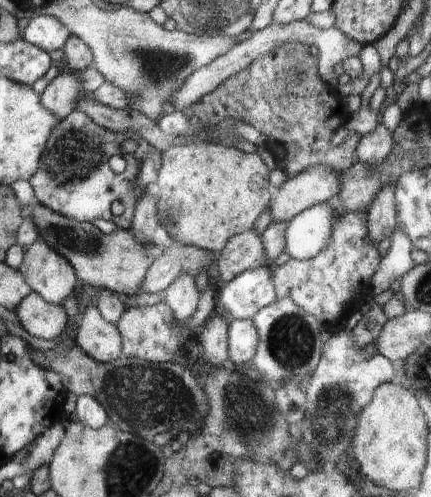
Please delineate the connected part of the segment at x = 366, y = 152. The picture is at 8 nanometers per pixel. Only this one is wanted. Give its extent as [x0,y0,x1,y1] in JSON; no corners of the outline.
[357,123,393,168]

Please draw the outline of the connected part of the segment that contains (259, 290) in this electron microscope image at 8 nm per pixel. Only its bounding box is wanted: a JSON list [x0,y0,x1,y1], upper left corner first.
[215,265,278,320]

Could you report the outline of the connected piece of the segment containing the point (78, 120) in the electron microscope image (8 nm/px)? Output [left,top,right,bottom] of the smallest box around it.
[29,109,149,230]

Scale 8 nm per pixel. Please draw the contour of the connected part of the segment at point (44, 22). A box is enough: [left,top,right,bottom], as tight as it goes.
[22,15,69,52]

